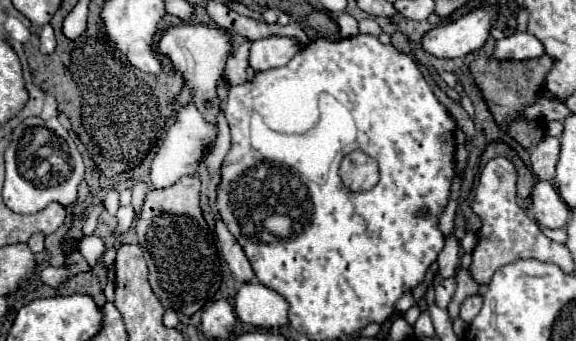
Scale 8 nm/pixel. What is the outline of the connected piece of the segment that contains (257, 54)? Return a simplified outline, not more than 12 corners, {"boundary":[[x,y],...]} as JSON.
{"boundary":[[294,39],[252,41],[254,73],[284,67],[298,51]]}

